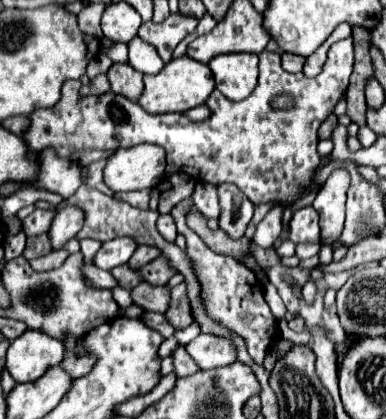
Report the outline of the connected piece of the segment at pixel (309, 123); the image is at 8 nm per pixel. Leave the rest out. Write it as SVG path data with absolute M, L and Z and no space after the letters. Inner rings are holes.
M352 38L340 40L330 46L328 60L320 72L320 76L306 78L304 74L296 72L290 74L282 70L280 66L280 54L276 52L262 52L260 54L260 78L254 92L240 102L230 102L226 96L222 96L218 90L212 92L212 98L206 100L206 106L210 108L210 116L202 122L192 122L184 118L182 114L148 114L140 108L138 102L128 100L126 96L116 96L114 92L106 92L104 96L80 96L78 80L66 80L62 88L62 98L56 106L46 110L36 110L28 116L30 126L20 134L24 138L24 144L40 152L44 148L56 150L60 158L70 158L72 152L80 150L118 150L118 148L130 148L142 142L158 144L166 150L168 160L168 174L170 172L184 172L192 178L210 182L210 184L222 184L232 182L236 184L254 204L274 202L280 200L286 206L292 206L298 198L302 198L310 190L310 180L314 176L314 170L320 162L320 156L316 152L318 144L318 126L322 120L334 110L338 98L342 96L344 88L348 86L348 78L352 74ZM276 96L292 96L292 108L278 110L272 108L272 100Z

